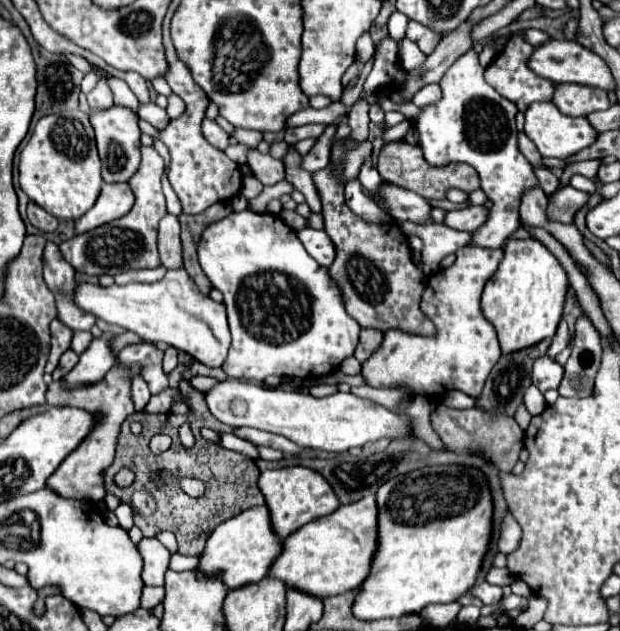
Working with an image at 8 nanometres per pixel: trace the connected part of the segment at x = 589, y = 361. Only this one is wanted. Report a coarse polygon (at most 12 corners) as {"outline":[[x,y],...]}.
{"outline":[[583,315],[559,385],[589,397],[601,363],[599,331]]}

